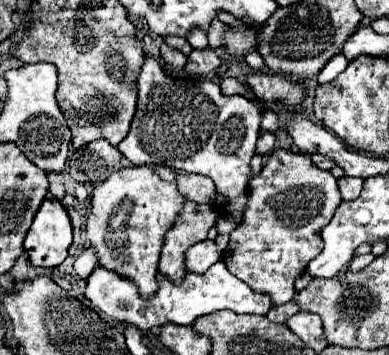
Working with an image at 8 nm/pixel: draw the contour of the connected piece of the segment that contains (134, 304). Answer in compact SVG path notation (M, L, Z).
M223 261L213 263L203 275L185 273L185 277L179 285L173 283L169 277L161 275L161 287L149 299L141 299L139 289L131 279L121 277L105 267L95 267L91 277L87 279L85 297L95 307L99 307L107 317L111 317L119 323L123 323L123 321L133 323L141 331L147 331L155 325L163 325L167 321L177 323L177 325L191 325L197 317L219 311L219 309L231 309L235 313L259 313L259 315L265 315L271 309L269 297L265 297L263 293L255 293L247 283L243 283L235 275L231 275L227 271L227 267L223 265Z

